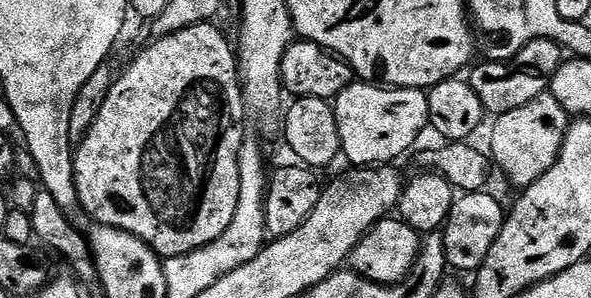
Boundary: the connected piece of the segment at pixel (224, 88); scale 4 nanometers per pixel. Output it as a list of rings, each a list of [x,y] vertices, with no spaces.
[[[210,22],[208,24],[196,24],[195,26],[187,26],[187,30],[179,30],[172,32],[170,36],[162,36],[154,39],[153,45],[150,48],[145,48],[129,65],[125,68],[125,73],[118,75],[110,86],[110,92],[107,94],[106,101],[103,102],[102,109],[99,110],[98,117],[95,118],[94,124],[87,130],[86,137],[83,138],[81,144],[76,145],[73,153],[73,161],[75,162],[75,186],[77,187],[77,199],[80,207],[85,208],[85,212],[89,216],[94,216],[98,225],[106,228],[118,228],[124,232],[130,232],[132,236],[137,236],[143,243],[149,244],[153,251],[162,258],[170,256],[182,256],[188,252],[193,252],[196,248],[207,246],[211,242],[215,242],[215,238],[219,238],[219,234],[223,234],[223,230],[227,230],[227,226],[231,226],[231,218],[235,218],[235,206],[239,206],[239,150],[245,145],[247,133],[245,133],[245,116],[247,117],[247,109],[245,107],[245,96],[241,93],[241,82],[237,70],[237,54],[231,40],[228,40],[223,33],[217,29],[216,23]]]

